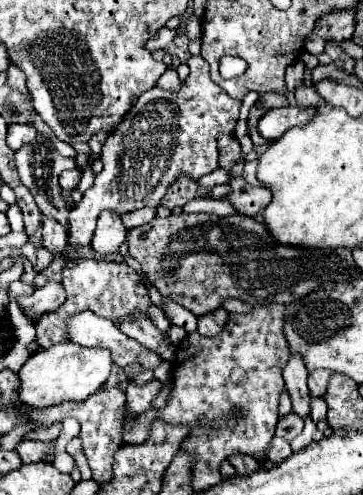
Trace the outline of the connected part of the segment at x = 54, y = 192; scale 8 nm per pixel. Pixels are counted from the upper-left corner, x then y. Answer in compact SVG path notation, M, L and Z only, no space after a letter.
M38 134L38 138L34 140L34 144L22 146L16 154L16 168L20 174L22 184L34 194L38 208L42 210L44 216L52 216L54 220L58 220L66 230L68 230L68 214L72 212L72 206L68 204L68 200L62 196L62 188L58 184L58 174L66 168L76 168L76 158L64 158L56 152L54 144L44 138L42 134Z

